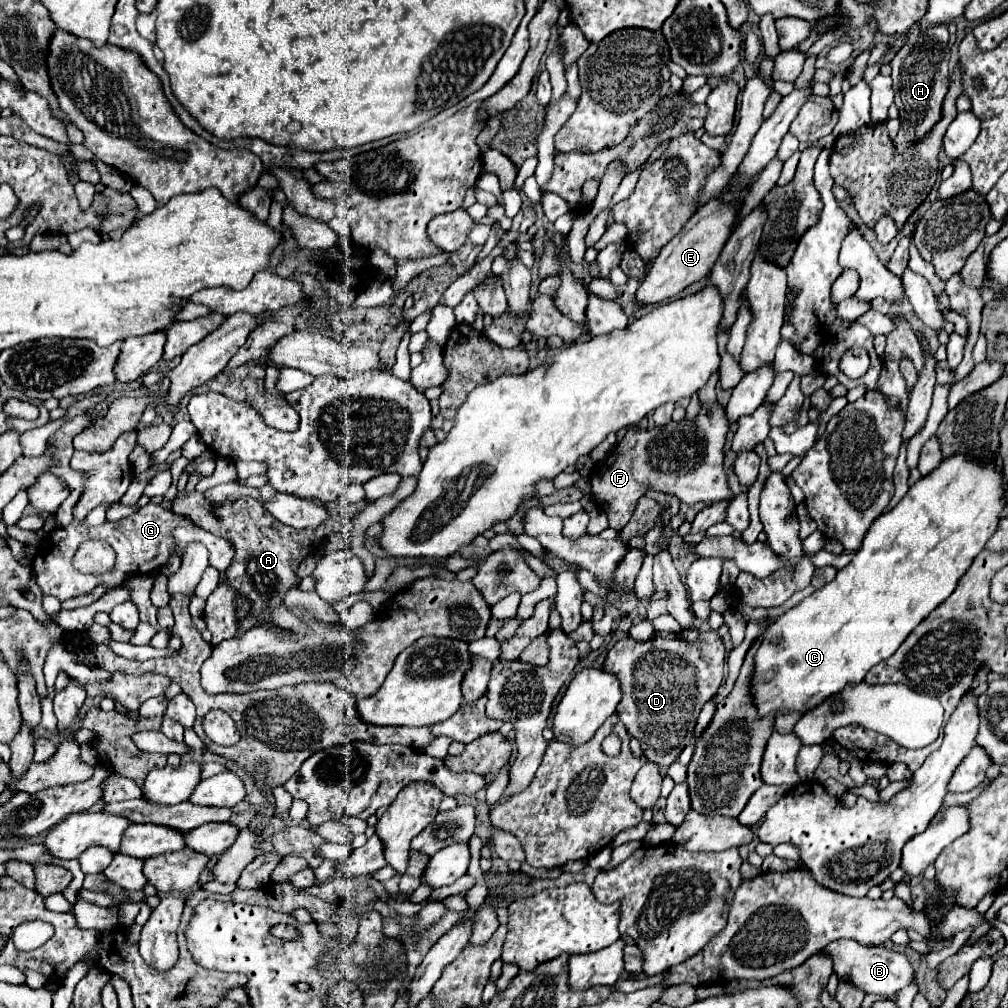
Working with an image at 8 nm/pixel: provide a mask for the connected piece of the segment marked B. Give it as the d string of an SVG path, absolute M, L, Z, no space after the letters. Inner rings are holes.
M835 940L825 946L825 952L833 956L833 970L839 974L839 978L847 978L857 988L877 994L881 998L893 1000L901 988L907 988L911 984L917 986L915 970L911 966L909 958L901 952L887 950L883 946L865 946L865 944L857 944L853 940Z

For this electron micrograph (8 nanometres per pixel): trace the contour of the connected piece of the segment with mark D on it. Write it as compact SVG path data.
M713 632L703 634L703 638L693 644L679 636L651 638L647 642L625 638L609 650L605 670L619 678L623 690L617 712L627 732L641 742L647 760L669 766L691 742L703 704L717 694L723 682L723 658L723 642Z

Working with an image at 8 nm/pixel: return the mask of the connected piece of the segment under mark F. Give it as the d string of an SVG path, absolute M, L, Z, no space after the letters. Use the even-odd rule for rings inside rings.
M719 404L711 410L701 408L695 420L685 420L681 424L669 422L667 426L653 430L629 428L617 448L605 460L597 462L589 474L593 498L607 514L609 526L621 532L621 528L629 522L637 500L647 492L647 488L675 494L687 504L695 504L699 500L709 504L733 500L735 494L729 488L727 474L723 470L725 434L727 418L723 414L723 406Z

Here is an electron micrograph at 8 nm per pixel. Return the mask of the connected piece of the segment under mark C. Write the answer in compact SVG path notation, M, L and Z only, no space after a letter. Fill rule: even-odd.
M949 456L949 460L943 460L933 472L929 472L927 476L923 476L921 480L917 480L909 492L903 496L903 500L889 510L887 514L881 514L869 528L869 532L863 538L861 548L855 552L853 560L841 568L835 576L835 580L831 580L829 584L825 584L823 588L815 590L809 598L805 598L801 604L793 606L791 610L787 610L783 616L777 618L777 622L773 622L765 634L763 634L763 642L755 654L755 676L753 676L753 696L755 696L755 704L759 710L759 716L767 716L771 712L779 712L779 710L801 710L807 712L811 708L815 708L817 704L821 704L825 698L829 698L831 694L837 694L843 690L845 684L857 684L865 678L865 674L879 664L881 660L887 660L899 646L901 642L907 638L907 634L923 620L927 618L943 600L947 600L951 596L951 592L955 590L959 578L969 570L969 566L973 564L975 556L985 548L987 540L993 536L993 532L997 530L999 524L999 514L1005 508L1005 492L1007 492L1007 480L1003 474L1003 460L1001 460L1001 468L983 468L985 464L977 464L977 460L969 460L969 456Z

